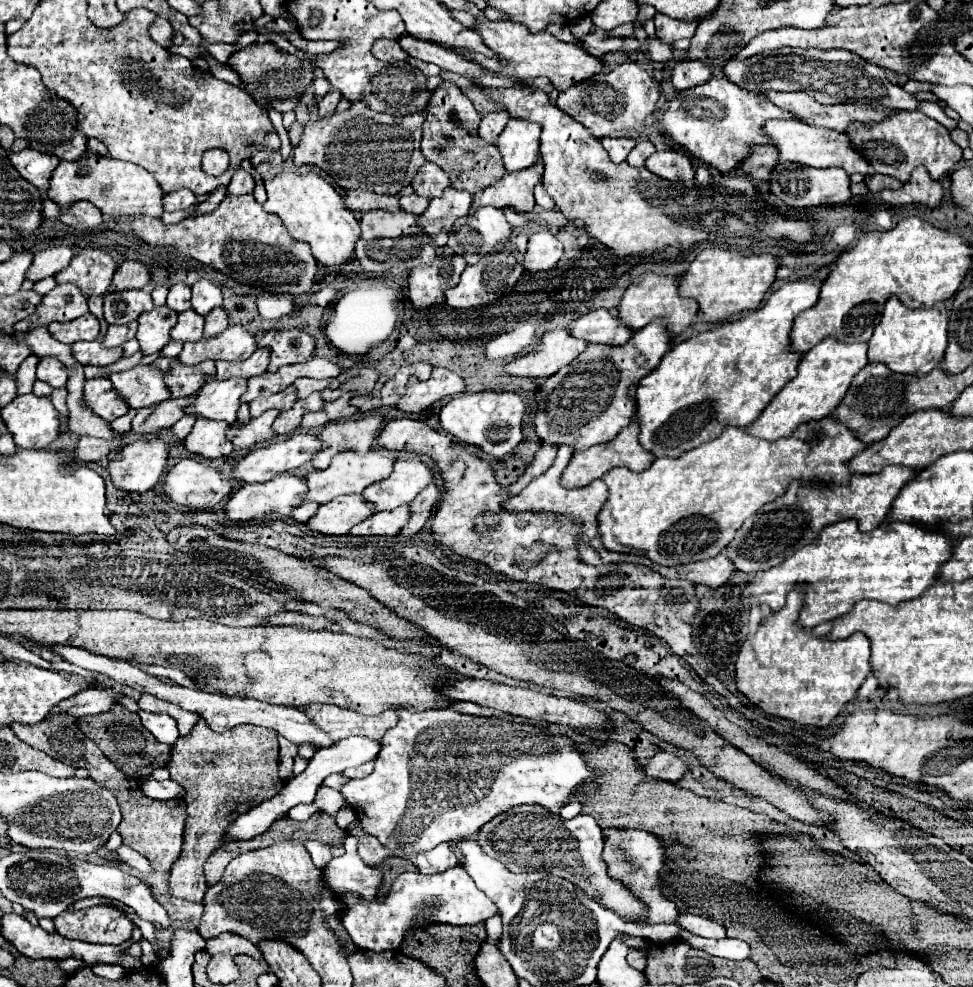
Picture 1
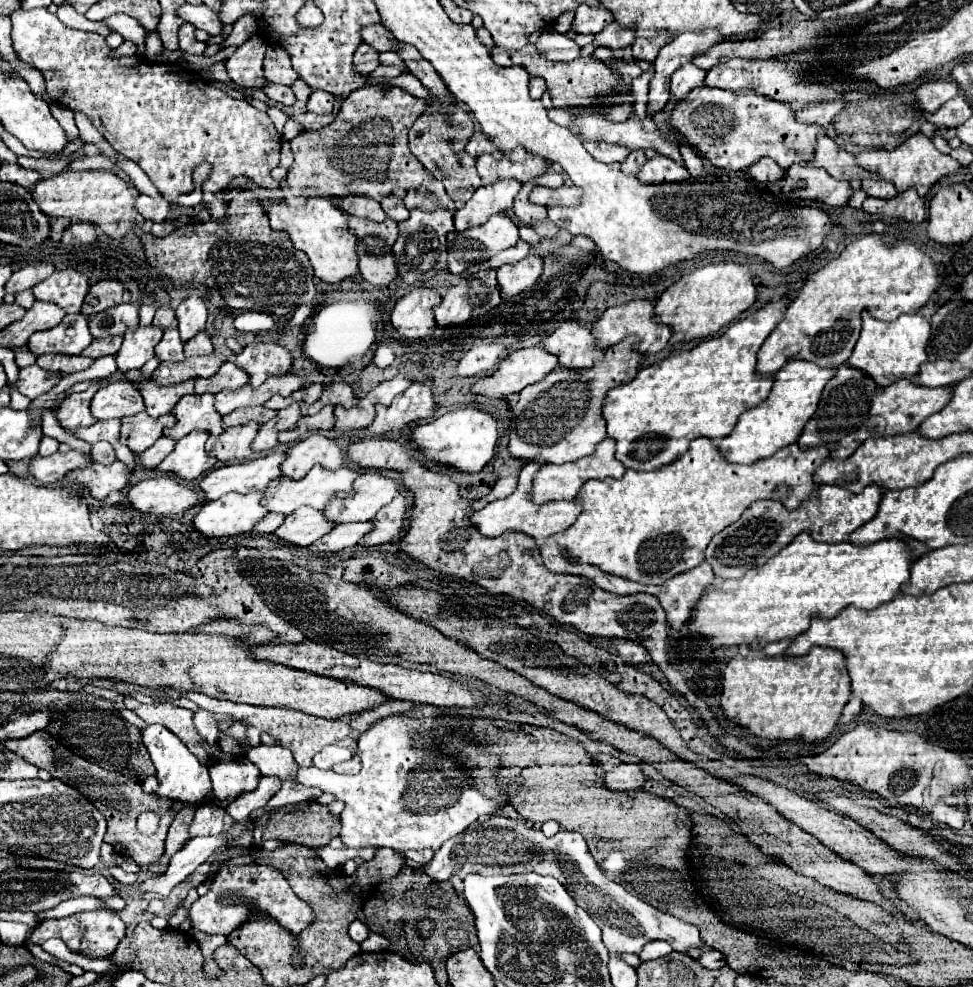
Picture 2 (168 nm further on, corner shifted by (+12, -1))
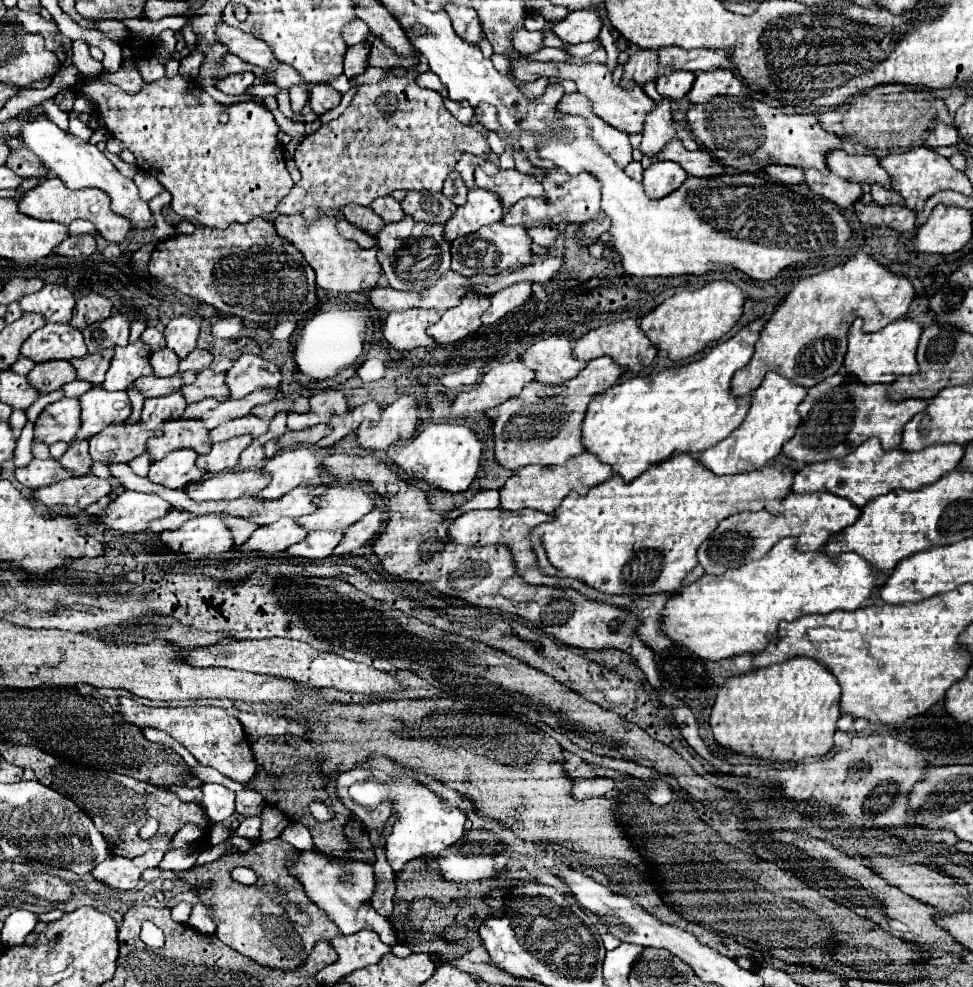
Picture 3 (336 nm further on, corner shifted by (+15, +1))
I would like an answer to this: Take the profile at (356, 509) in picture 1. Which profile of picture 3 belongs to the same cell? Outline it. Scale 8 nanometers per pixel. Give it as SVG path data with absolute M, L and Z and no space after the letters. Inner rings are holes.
M283 517L271 525L259 527L239 549L247 555L261 553L275 553L285 551L295 543L301 543L307 537L307 529L303 529L293 517Z

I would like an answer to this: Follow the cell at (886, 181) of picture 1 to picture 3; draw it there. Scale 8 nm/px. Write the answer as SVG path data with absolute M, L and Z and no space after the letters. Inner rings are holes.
M879 183L871 185L871 195L873 195L873 201L879 203L879 205L889 205L889 203L903 205L903 199L901 199L901 195L895 189L885 189Z

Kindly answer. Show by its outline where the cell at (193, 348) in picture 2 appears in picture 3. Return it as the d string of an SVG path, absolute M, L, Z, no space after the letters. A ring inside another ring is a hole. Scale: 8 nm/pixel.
M193 349L185 359L181 359L179 363L179 371L203 371L211 365L213 355L205 349Z

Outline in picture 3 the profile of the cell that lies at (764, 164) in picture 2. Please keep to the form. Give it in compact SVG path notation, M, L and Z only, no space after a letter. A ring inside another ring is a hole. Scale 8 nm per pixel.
M767 165L763 169L769 179L781 181L781 183L801 183L803 181L803 169L789 167L789 165Z

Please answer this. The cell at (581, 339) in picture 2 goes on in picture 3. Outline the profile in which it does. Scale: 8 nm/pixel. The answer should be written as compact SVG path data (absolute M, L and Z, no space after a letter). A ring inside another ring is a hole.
M549 335L533 343L523 353L523 361L535 371L535 379L541 383L563 383L577 377L587 365L573 355L571 339L565 335Z

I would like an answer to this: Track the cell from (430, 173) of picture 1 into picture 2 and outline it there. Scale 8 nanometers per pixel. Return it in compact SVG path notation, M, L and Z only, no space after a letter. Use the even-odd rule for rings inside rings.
M432 179L418 189L410 189L404 199L406 209L424 209L424 211L436 211L436 209L452 209L456 211L454 201L444 191L442 181Z

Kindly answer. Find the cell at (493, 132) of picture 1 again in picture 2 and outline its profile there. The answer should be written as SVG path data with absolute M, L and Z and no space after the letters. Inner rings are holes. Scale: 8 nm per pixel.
M476 133L470 141L468 141L468 145L464 147L472 157L480 157L480 155L484 155L484 153L490 153L490 155L494 155L494 157L502 157L502 153L498 151L498 147L492 143L492 141L486 141L484 139L484 133Z

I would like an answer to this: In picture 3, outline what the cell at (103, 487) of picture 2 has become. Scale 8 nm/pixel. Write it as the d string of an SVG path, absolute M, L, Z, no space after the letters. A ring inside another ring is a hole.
M89 473L83 477L69 477L69 479L57 481L53 485L41 487L35 491L35 497L47 507L77 505L81 509L87 509L91 503L105 497L109 491L111 491L109 479Z

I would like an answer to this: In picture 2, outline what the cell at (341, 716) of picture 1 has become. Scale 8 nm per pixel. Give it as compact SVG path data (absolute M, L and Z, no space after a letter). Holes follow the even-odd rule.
M180 691L182 697L198 703L202 709L208 709L210 713L216 713L216 715L230 715L234 721L240 721L246 725L246 737L250 741L252 747L258 747L260 745L260 733L266 731L270 733L272 737L276 737L282 747L288 747L292 753L294 753L294 759L300 767L308 767L312 757L324 747L324 745L330 745L330 743L336 743L340 739L346 739L350 735L350 725L344 723L344 721L338 721L338 719L320 719L320 717L314 717L314 715L306 715L306 713L300 713L300 711L292 711L292 709L284 709L284 707L254 707L254 705L244 705L244 703L232 703L232 701L220 701L220 699L212 699L212 697L206 697L202 693L194 693L194 691Z

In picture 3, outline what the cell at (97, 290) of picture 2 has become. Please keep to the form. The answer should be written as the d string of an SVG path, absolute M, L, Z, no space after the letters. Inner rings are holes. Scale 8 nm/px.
M89 293L77 301L71 323L79 329L85 329L89 323L107 319L111 315L111 309L113 301L109 301L109 297L103 297L99 293Z

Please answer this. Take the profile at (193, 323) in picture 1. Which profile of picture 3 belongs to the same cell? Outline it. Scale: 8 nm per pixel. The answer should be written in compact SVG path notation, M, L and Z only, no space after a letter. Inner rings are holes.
M161 347L159 351L151 353L151 365L153 373L159 377L169 377L179 371L179 357L173 355L169 347Z

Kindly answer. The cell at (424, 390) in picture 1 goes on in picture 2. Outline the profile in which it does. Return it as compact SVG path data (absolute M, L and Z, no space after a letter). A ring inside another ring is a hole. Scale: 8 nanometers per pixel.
M412 383L404 393L396 395L390 407L378 405L376 419L368 425L372 435L386 435L400 431L408 423L428 419L436 411L434 395L428 383Z

